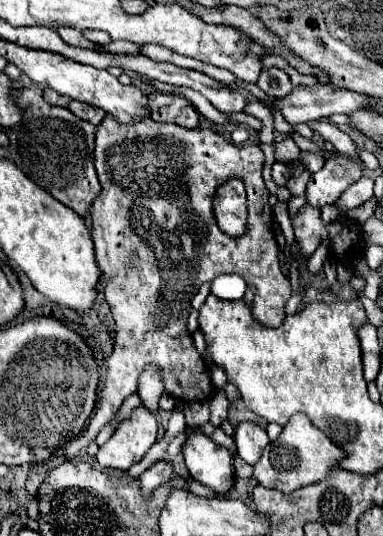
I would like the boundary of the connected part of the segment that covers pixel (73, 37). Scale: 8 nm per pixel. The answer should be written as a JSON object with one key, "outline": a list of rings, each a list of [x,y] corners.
{"outline":[[[61,27],[61,29],[59,29],[59,35],[61,35],[63,41],[69,43],[69,45],[77,45],[77,47],[83,47],[83,49],[95,49],[95,51],[105,51],[101,45],[95,45],[95,43],[91,43],[91,41],[85,41],[79,31],[73,31],[73,29],[69,29],[69,27],[65,27],[65,29]]]}

